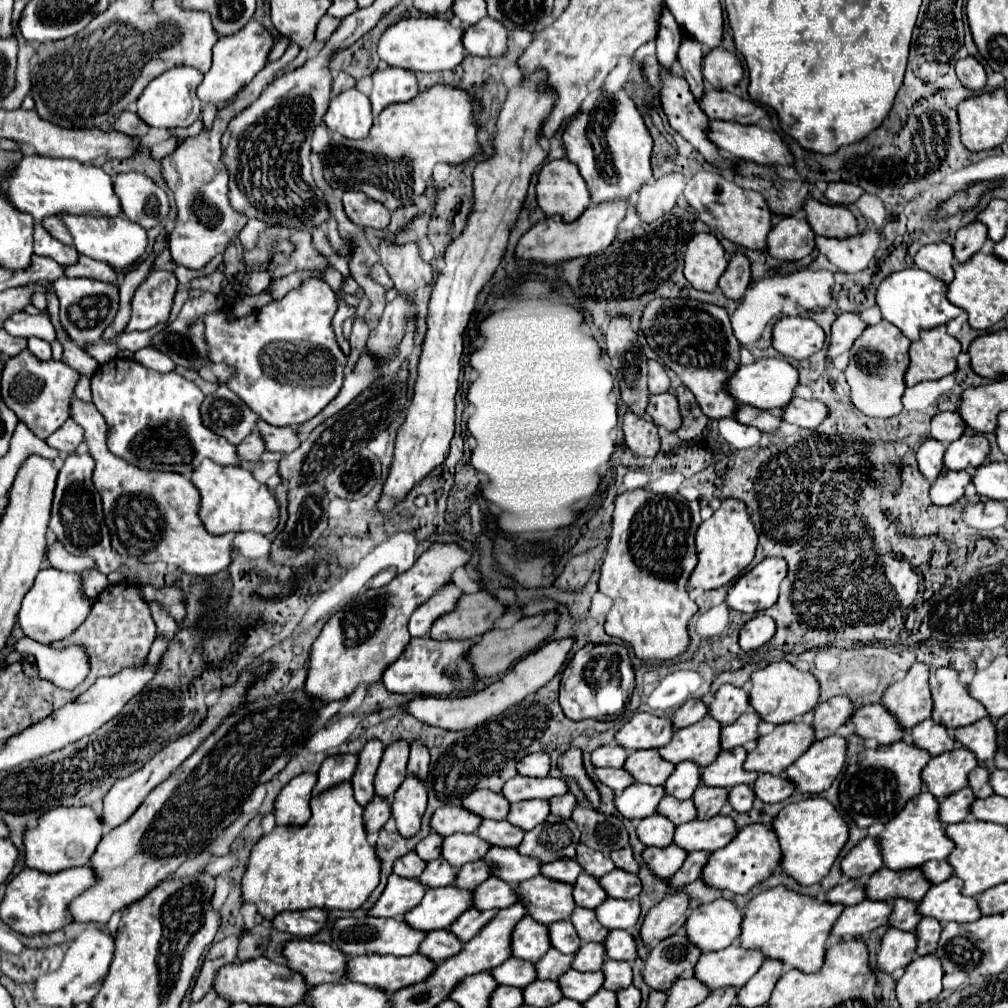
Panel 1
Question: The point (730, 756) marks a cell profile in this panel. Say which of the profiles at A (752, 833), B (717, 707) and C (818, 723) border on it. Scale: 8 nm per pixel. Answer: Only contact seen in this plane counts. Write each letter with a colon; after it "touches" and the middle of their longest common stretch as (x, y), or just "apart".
A: apart
B: apart
C: apart

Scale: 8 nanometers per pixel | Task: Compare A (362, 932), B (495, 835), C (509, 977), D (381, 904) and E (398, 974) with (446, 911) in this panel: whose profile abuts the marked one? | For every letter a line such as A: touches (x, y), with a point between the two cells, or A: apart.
A: touches (411, 926)
B: apart
C: apart
D: touches (415, 904)
E: apart

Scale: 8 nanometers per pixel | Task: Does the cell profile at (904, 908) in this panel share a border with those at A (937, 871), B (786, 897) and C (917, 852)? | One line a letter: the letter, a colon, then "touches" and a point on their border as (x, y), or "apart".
A: apart
B: apart
C: apart

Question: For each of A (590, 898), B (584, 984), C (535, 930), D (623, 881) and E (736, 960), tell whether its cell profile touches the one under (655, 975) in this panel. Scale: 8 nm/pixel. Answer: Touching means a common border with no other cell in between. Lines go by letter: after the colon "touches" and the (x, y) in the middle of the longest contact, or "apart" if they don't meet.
A: apart
B: apart
C: apart
D: apart
E: touches (695, 964)

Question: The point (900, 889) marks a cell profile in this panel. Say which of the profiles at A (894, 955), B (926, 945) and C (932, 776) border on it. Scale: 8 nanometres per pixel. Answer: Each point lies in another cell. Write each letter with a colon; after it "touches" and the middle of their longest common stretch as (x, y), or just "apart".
A: apart
B: apart
C: apart

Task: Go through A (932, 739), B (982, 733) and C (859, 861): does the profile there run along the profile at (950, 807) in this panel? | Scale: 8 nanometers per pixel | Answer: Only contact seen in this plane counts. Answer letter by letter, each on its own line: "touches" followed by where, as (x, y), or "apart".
A: apart
B: apart
C: apart

